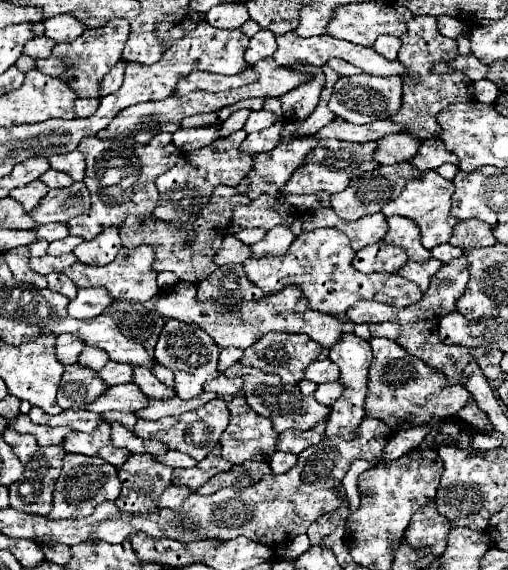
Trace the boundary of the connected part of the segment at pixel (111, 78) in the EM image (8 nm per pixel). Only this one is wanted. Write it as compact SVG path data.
M120 61L118 67L112 67L110 75L106 77L106 81L102 83L102 95L108 95L108 93L114 93L120 85L122 85L122 75L124 75L124 69L126 69L126 63Z

